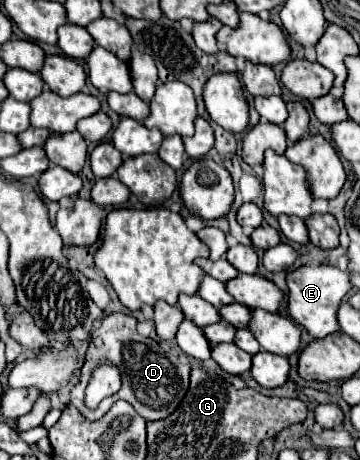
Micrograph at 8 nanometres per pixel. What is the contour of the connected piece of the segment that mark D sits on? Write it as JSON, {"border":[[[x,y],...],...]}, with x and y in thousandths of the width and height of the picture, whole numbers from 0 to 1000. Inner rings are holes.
{"border":[[[303,683],[281,696],[264,726],[253,726],[253,748],[247,748],[247,761],[242,761],[242,778],[236,778],[231,800],[225,800],[225,826],[197,848],[197,878],[231,900],[231,909],[275,913],[319,878],[319,870],[353,870],[403,917],[431,917],[431,913],[464,909],[464,900],[475,900],[486,891],[486,883],[519,857],[525,804],[531,804],[525,791],[503,791],[492,783],[492,774],[469,774],[464,765],[453,765],[447,752],[431,739],[397,735],[381,722],[375,709],[381,709],[381,696],[369,687]],[[275,774],[286,774],[292,783],[308,783],[331,796],[342,839],[336,839],[331,857],[319,857],[308,865],[292,865],[275,878],[269,891],[242,891],[231,883],[231,852],[236,852],[236,839],[247,830],[258,796],[275,787]]]}

